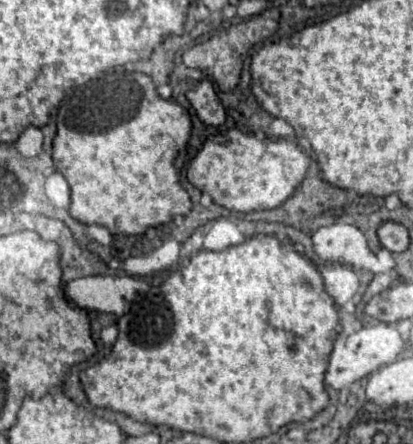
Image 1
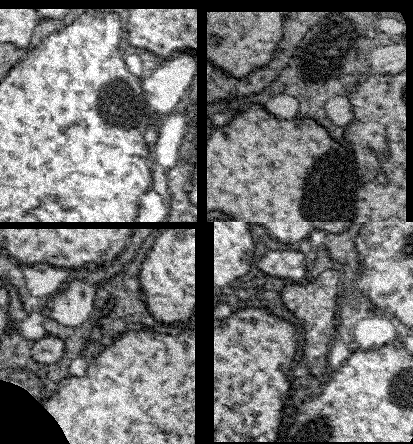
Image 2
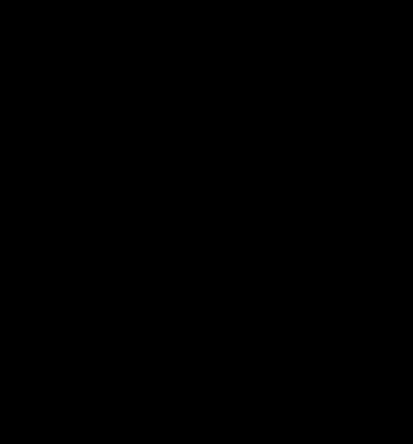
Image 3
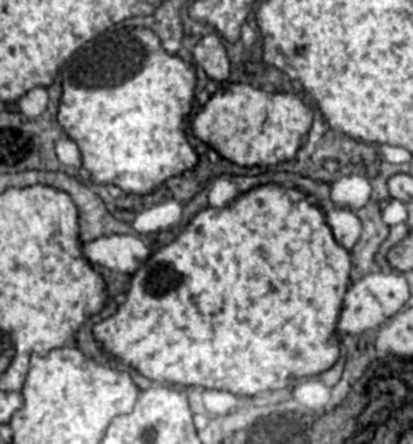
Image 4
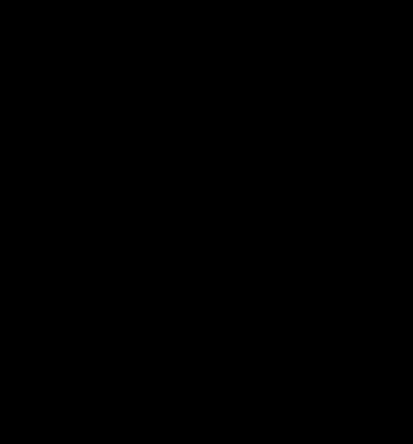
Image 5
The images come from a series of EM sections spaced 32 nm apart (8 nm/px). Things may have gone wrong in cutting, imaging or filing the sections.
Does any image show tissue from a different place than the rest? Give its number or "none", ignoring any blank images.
none

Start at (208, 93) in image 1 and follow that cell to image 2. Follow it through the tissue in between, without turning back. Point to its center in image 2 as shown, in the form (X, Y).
(291, 265)

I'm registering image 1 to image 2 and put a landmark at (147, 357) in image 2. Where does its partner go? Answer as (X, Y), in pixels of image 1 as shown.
(344, 151)

